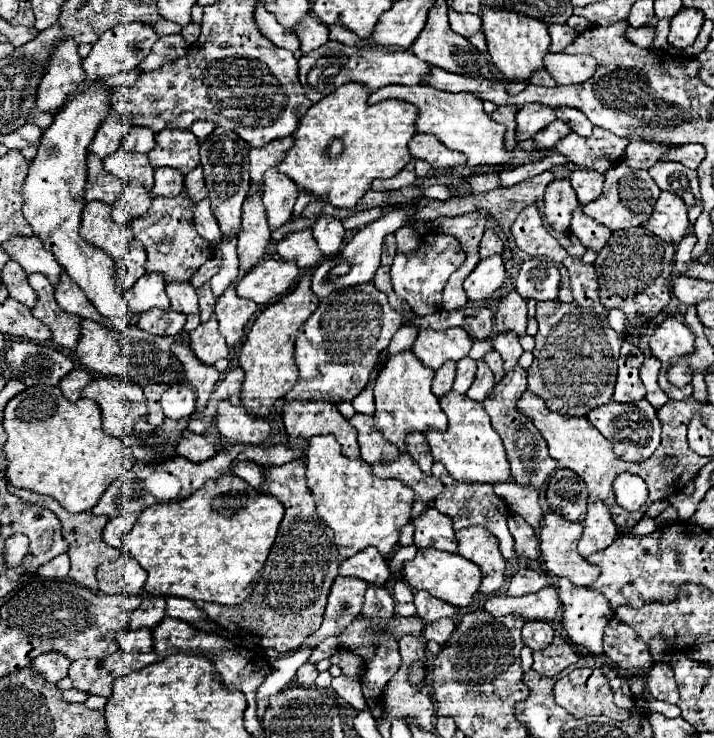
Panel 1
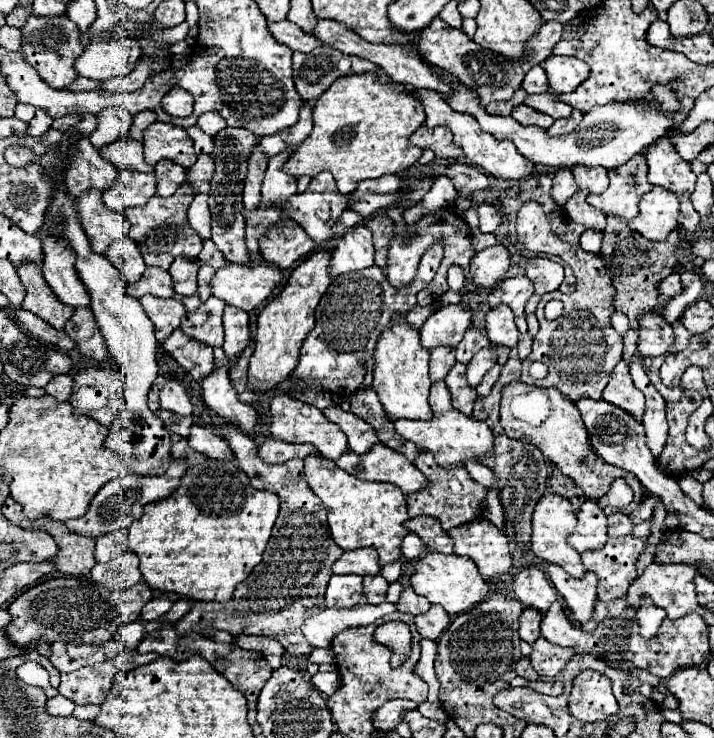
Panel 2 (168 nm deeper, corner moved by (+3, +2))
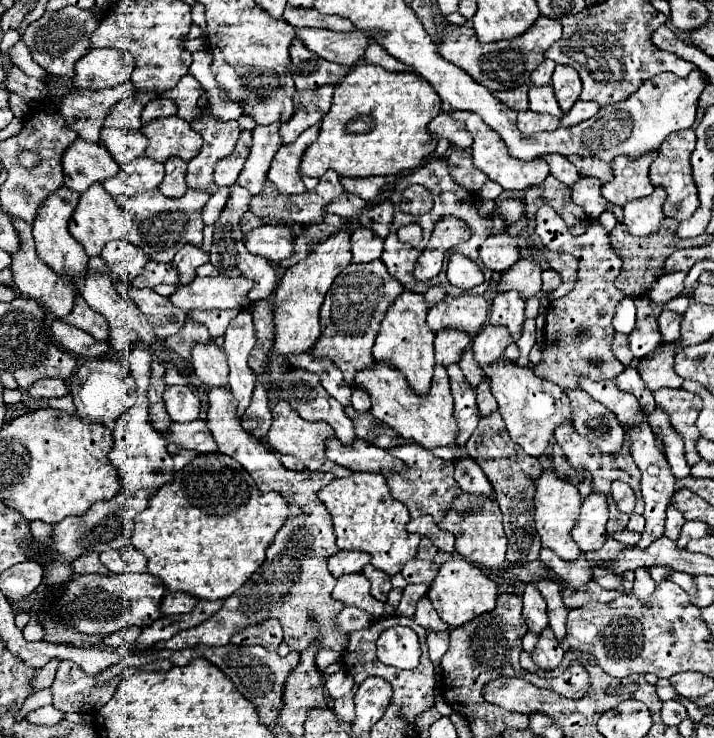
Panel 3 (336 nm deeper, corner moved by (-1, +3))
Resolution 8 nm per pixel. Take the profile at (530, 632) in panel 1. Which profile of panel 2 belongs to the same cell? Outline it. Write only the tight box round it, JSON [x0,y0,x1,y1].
[520,608,540,644]

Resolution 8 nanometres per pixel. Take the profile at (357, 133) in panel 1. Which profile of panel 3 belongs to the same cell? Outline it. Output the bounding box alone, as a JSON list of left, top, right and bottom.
[300,63,442,177]

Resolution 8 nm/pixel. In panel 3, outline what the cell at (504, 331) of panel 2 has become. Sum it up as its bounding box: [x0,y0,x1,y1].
[490,291,526,341]

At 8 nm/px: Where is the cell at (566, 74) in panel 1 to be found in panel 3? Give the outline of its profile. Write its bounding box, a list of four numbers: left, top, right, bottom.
[552,65,582,113]

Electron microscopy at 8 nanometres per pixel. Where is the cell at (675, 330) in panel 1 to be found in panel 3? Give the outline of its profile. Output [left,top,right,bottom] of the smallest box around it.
[628,297,662,359]

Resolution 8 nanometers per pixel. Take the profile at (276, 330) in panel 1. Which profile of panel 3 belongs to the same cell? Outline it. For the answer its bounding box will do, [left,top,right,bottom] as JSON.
[272,229,352,355]

